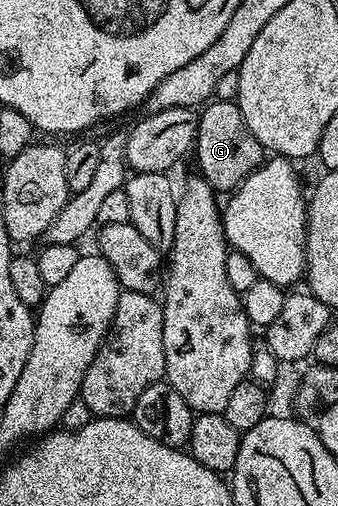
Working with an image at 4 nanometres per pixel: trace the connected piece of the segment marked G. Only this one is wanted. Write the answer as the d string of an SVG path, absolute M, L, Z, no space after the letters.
M216 99L215 101L209 102L199 112L196 142L194 144L195 155L195 170L198 174L218 193L231 193L239 187L243 179L250 177L250 173L257 171L261 163L265 162L266 149L256 140L254 133L250 133L250 129L246 125L246 121L240 112L239 105L231 99Z

